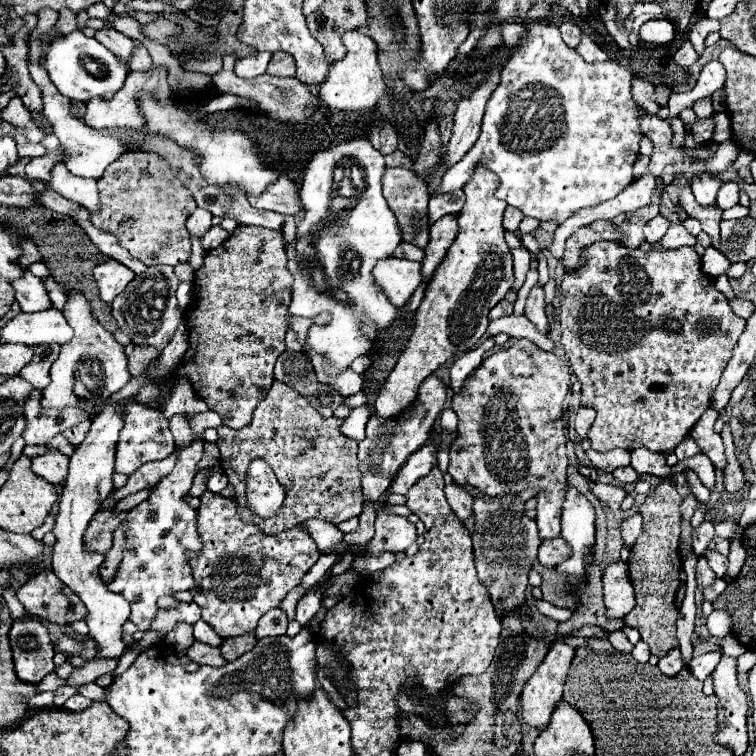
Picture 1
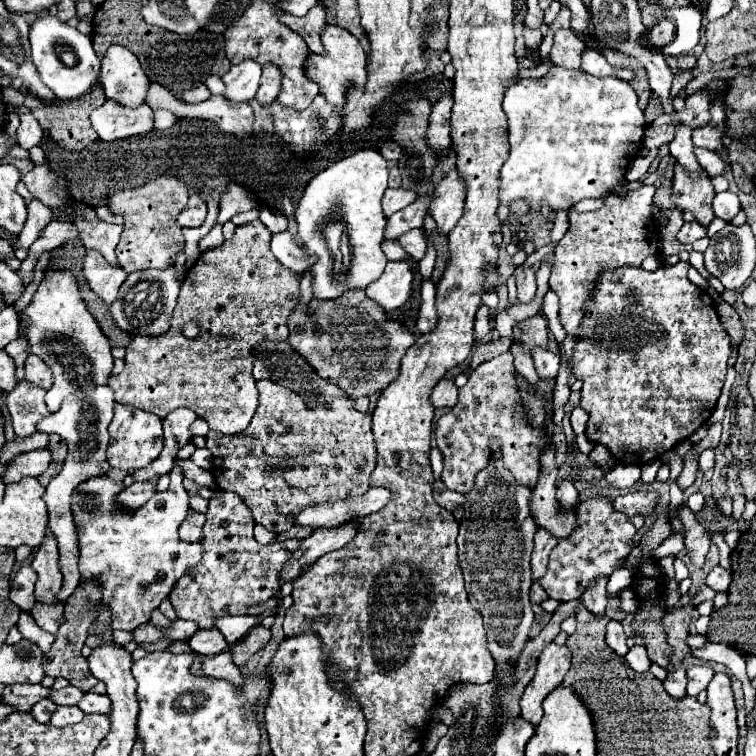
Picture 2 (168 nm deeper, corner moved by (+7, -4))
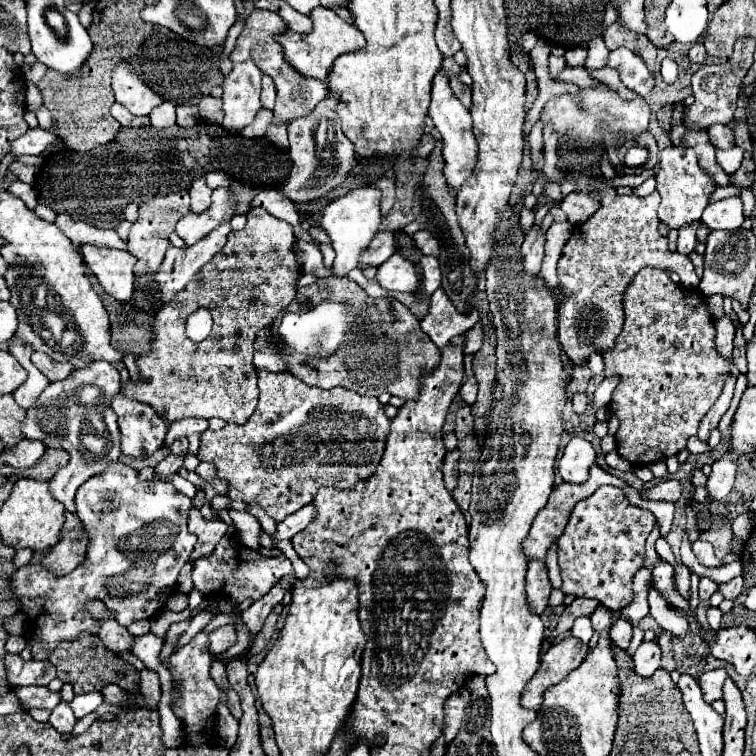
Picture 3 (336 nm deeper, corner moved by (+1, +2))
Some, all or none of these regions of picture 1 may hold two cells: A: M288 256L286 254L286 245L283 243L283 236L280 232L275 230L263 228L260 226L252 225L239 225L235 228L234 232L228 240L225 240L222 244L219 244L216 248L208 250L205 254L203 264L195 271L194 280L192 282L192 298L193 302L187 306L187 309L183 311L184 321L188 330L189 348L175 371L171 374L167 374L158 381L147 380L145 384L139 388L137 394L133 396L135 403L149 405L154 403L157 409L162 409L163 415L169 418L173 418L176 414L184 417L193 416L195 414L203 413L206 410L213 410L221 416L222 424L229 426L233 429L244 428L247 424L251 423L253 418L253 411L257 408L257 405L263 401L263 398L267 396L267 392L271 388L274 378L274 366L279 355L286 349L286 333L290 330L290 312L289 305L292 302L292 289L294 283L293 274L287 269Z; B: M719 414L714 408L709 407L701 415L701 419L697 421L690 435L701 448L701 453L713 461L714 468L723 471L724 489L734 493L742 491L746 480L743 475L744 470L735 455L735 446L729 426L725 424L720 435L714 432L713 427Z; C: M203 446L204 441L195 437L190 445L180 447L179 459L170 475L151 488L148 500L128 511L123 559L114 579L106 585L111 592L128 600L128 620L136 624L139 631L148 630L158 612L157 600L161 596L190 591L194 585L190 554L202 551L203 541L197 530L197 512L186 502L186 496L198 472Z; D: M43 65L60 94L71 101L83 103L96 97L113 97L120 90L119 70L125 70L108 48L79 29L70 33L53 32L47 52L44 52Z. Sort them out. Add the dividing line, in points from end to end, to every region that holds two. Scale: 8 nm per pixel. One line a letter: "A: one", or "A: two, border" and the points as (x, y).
A: two, border (162, 408), (171, 390), (182, 379), (187, 382), (208, 408)
B: two, border (720, 434), (726, 457), (724, 471)
C: one
D: one

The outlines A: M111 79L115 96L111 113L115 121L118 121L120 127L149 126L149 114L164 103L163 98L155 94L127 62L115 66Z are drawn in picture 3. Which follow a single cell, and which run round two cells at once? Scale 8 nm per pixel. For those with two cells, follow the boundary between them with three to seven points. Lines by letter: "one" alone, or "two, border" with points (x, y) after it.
A: two, border (115, 101), (124, 105), (135, 115), (148, 116)

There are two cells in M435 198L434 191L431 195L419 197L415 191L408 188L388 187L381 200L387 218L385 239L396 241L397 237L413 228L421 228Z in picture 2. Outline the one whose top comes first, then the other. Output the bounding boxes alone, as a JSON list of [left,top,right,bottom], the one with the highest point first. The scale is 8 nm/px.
[[381,187,418,218],[385,191,435,241]]

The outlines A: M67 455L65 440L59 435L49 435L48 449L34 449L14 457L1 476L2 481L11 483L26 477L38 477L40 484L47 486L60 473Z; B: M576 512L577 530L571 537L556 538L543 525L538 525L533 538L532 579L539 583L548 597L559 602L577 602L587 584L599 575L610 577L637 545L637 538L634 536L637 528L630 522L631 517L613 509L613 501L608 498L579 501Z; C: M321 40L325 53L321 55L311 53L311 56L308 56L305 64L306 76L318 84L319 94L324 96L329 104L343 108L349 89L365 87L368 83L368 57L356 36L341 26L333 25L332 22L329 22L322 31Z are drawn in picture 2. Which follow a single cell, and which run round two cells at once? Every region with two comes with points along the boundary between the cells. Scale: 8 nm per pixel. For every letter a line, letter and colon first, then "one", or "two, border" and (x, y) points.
A: two, border (48, 448), (52, 455), (51, 462), (38, 477)
B: two, border (559, 539), (549, 553), (545, 572), (536, 580)
C: one

